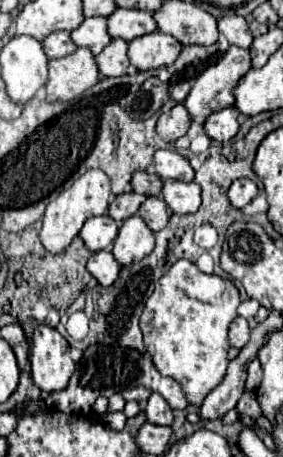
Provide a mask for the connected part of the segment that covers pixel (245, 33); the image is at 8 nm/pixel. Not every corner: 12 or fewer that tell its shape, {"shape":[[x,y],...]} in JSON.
{"shape":[[224,16],[218,30],[230,44],[252,46],[244,16]]}

